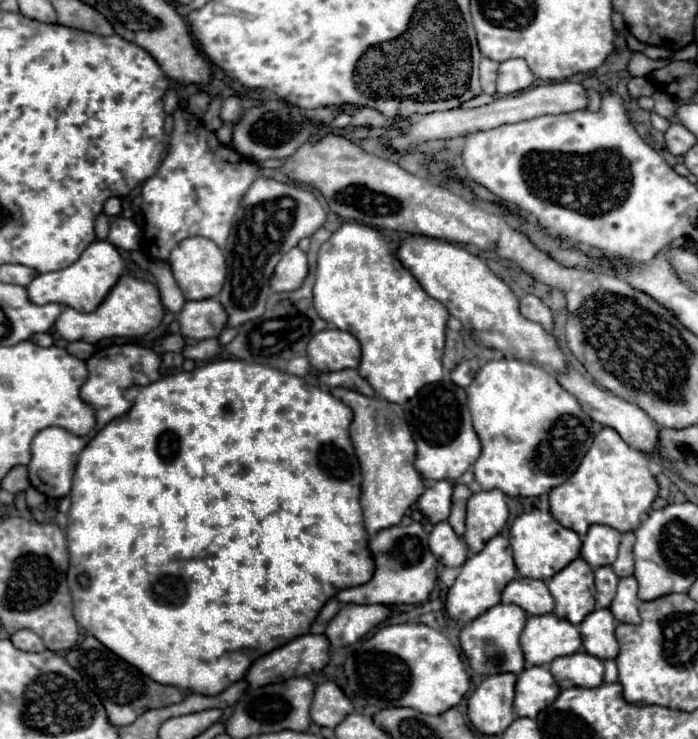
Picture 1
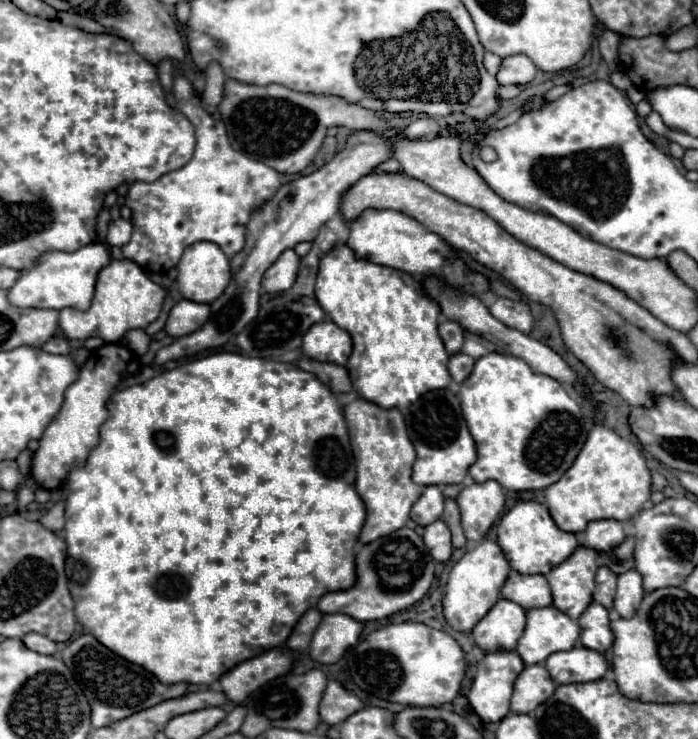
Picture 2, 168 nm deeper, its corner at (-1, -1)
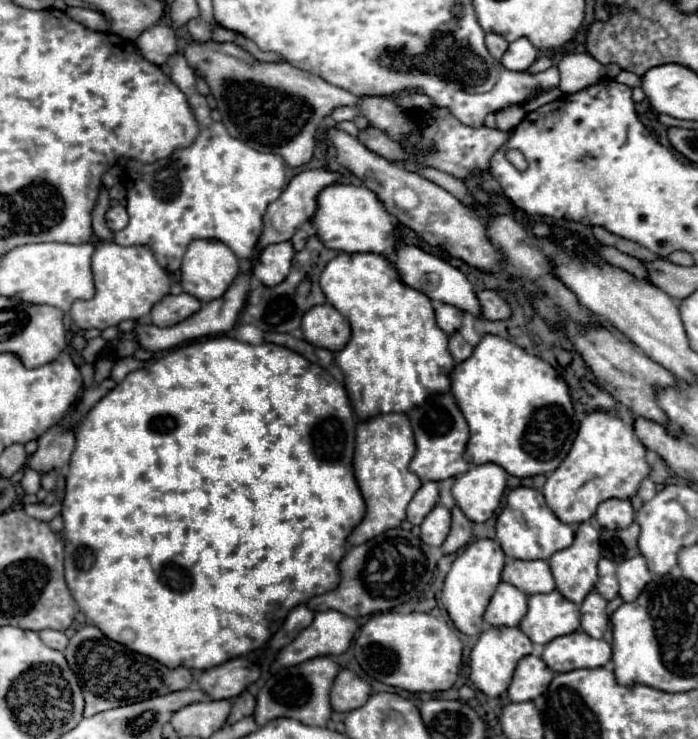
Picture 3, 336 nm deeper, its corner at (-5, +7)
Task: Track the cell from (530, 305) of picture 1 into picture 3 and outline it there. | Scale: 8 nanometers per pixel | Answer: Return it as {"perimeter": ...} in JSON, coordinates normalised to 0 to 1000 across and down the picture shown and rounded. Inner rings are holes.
{"perimeter":[[[691,392],[682,398],[688,409],[688,430],[693,433],[725,433],[731,428],[728,411],[708,395],[708,392]]]}

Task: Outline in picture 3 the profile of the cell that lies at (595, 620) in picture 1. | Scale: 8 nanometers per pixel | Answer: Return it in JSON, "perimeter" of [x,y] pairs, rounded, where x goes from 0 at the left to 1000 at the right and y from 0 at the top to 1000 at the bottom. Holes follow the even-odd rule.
{"perimeter":[[[845,801],[831,820],[834,828],[834,853],[848,863],[862,863],[871,850],[871,831],[868,831],[868,812],[857,801]]]}

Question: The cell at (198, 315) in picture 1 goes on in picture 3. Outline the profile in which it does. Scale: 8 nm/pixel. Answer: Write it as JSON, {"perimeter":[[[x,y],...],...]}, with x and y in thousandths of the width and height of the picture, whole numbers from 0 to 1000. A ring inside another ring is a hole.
{"perimeter":[[[266,395],[255,401],[241,398],[238,403],[232,403],[232,409],[221,411],[221,419],[215,419],[215,436],[221,441],[249,441],[284,419],[287,409],[278,401]]]}

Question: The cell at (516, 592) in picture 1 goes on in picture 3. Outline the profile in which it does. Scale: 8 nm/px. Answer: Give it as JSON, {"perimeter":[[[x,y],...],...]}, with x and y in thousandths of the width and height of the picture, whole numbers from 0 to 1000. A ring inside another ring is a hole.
{"perimeter":[[[728,758],[719,771],[719,785],[751,804],[791,801],[797,796],[782,758]]]}

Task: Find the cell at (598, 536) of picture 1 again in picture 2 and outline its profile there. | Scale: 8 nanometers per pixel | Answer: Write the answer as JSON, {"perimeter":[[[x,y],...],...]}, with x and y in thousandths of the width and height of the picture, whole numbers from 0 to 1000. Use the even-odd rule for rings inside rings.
{"perimeter":[[[854,704],[854,706],[845,706],[837,720],[837,739],[854,747],[868,747],[868,744],[877,744],[880,739],[888,739],[894,728],[897,725],[891,717],[891,706]]]}

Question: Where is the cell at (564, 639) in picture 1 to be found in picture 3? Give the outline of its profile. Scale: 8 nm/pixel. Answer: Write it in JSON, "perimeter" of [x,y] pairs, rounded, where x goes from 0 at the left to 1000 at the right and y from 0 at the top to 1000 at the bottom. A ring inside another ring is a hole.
{"perimeter":[[[799,798],[785,804],[759,804],[756,828],[745,842],[745,853],[765,869],[782,871],[788,863],[819,858],[831,850],[831,825]]]}

